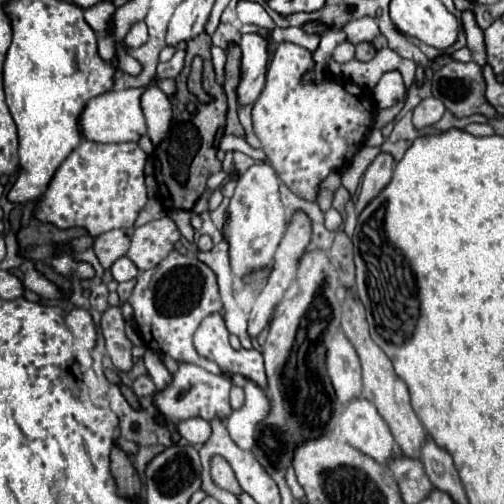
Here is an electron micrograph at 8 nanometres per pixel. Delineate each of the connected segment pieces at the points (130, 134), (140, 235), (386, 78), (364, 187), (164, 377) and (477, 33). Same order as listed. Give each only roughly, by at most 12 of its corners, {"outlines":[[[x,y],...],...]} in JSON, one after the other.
{"outlines":[[[145,88],[93,98],[79,118],[93,142],[139,142]],[[171,218],[135,228],[127,256],[155,268],[181,238]],[[399,70],[385,72],[373,90],[377,108],[405,96]],[[379,152],[363,174],[357,212],[391,180],[393,156]],[[147,350],[143,360],[157,390],[165,388],[173,376],[159,360]],[[463,12],[463,30],[473,60],[485,66],[483,30],[473,12]]]}

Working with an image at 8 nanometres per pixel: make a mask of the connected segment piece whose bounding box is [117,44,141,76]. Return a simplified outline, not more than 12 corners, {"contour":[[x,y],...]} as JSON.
{"contour":[[123,44],[117,46],[119,68],[131,76],[141,72],[133,56],[125,52]]}

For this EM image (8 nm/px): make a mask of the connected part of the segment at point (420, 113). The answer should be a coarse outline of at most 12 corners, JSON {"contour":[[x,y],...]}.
{"contour":[[423,98],[413,110],[415,128],[435,124],[445,112],[437,98]]}

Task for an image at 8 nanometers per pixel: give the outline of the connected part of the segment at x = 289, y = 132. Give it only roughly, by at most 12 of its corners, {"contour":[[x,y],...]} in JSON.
{"contour":[[281,42],[253,132],[281,186],[315,200],[373,124],[337,78],[311,52]]}

